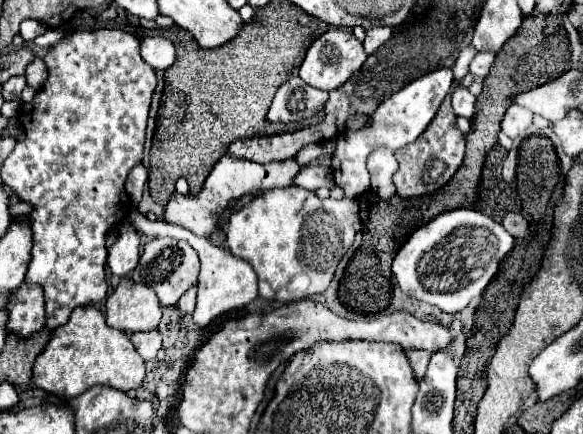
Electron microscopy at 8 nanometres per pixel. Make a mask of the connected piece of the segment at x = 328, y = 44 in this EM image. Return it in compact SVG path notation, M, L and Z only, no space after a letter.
M329 29L327 33L323 33L317 41L313 41L313 45L309 47L301 69L299 69L299 77L315 87L315 89L323 89L323 91L333 91L337 87L341 87L353 73L357 73L361 69L361 65L365 63L365 51L363 45L355 39L355 35L347 29Z

